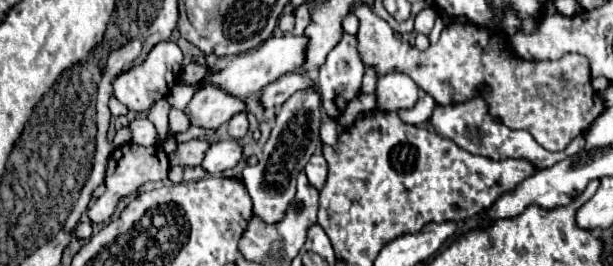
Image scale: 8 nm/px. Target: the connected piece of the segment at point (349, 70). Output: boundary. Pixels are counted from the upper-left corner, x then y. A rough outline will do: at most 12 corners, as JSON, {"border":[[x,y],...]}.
{"border":[[344,33],[318,75],[324,109],[340,117],[364,65]]}

